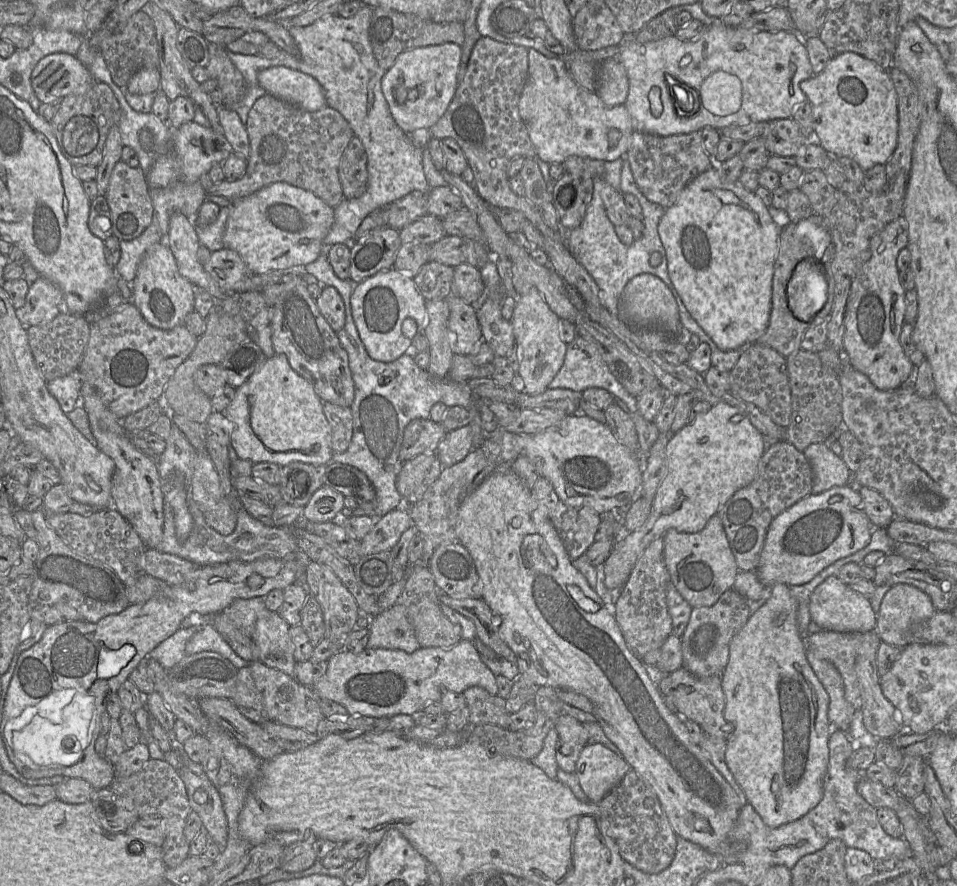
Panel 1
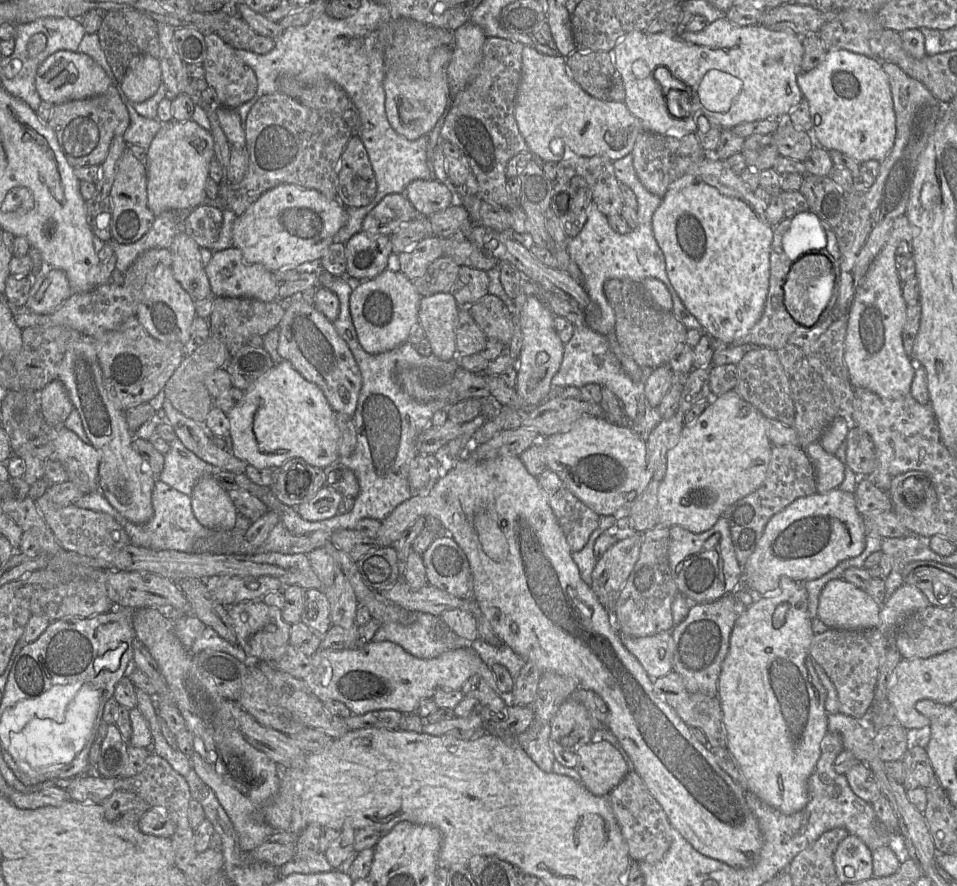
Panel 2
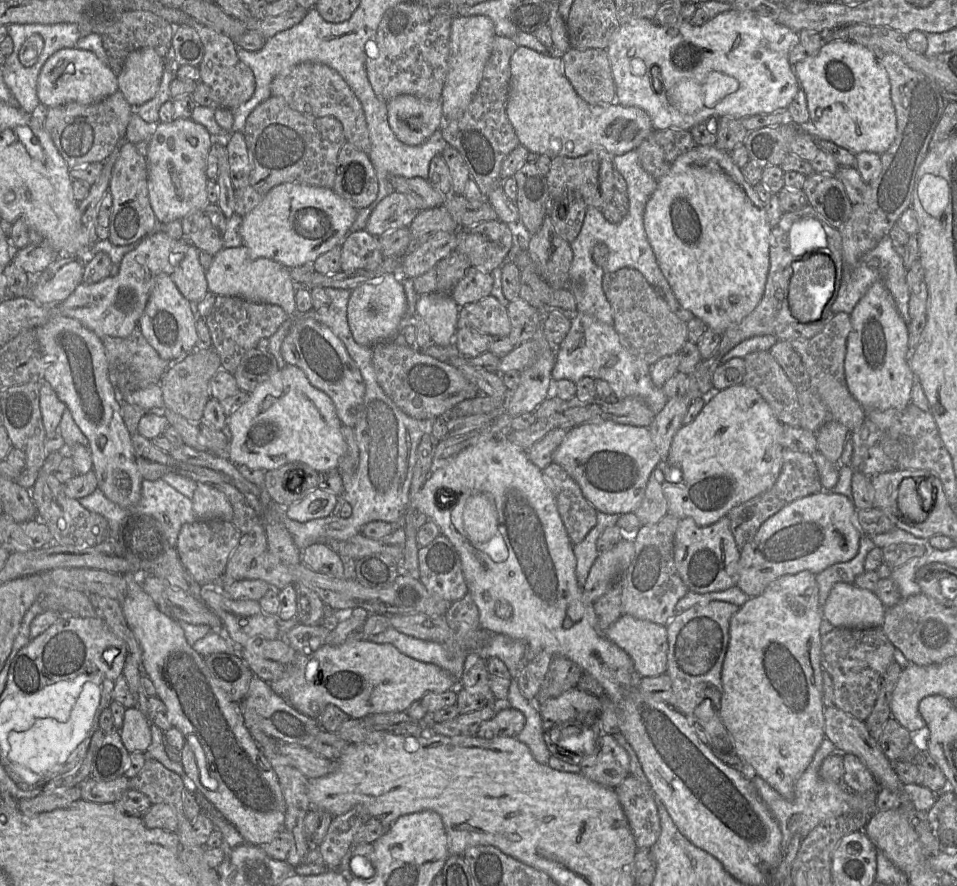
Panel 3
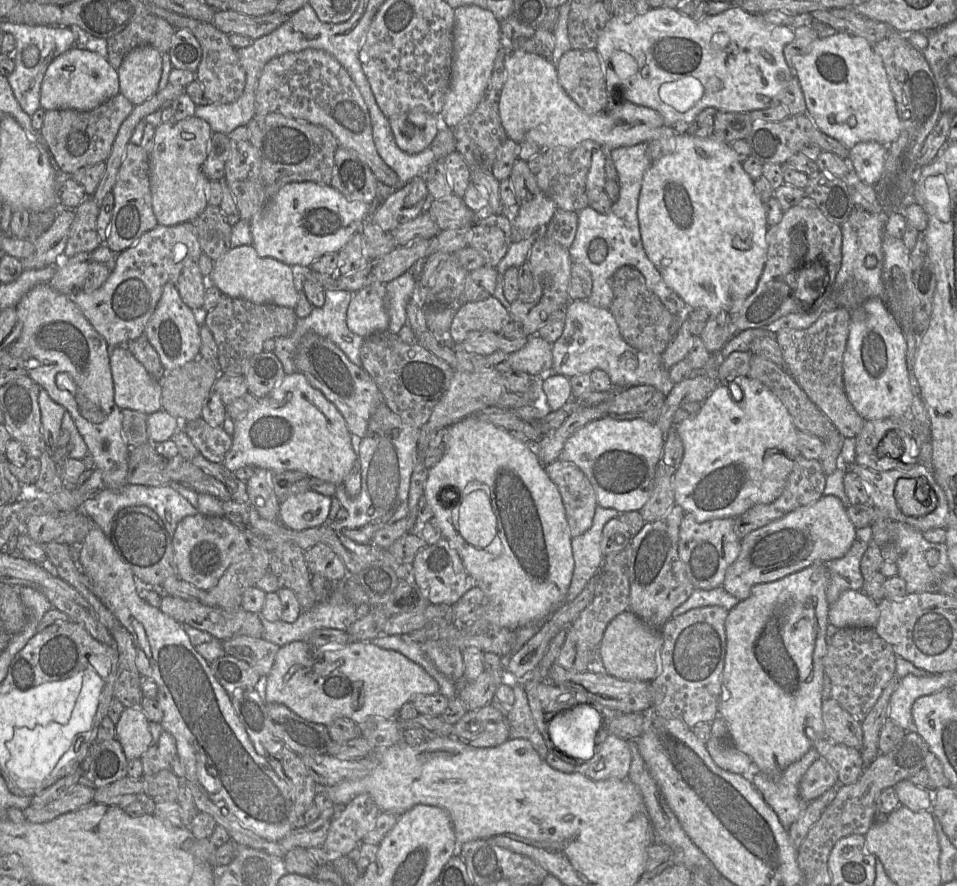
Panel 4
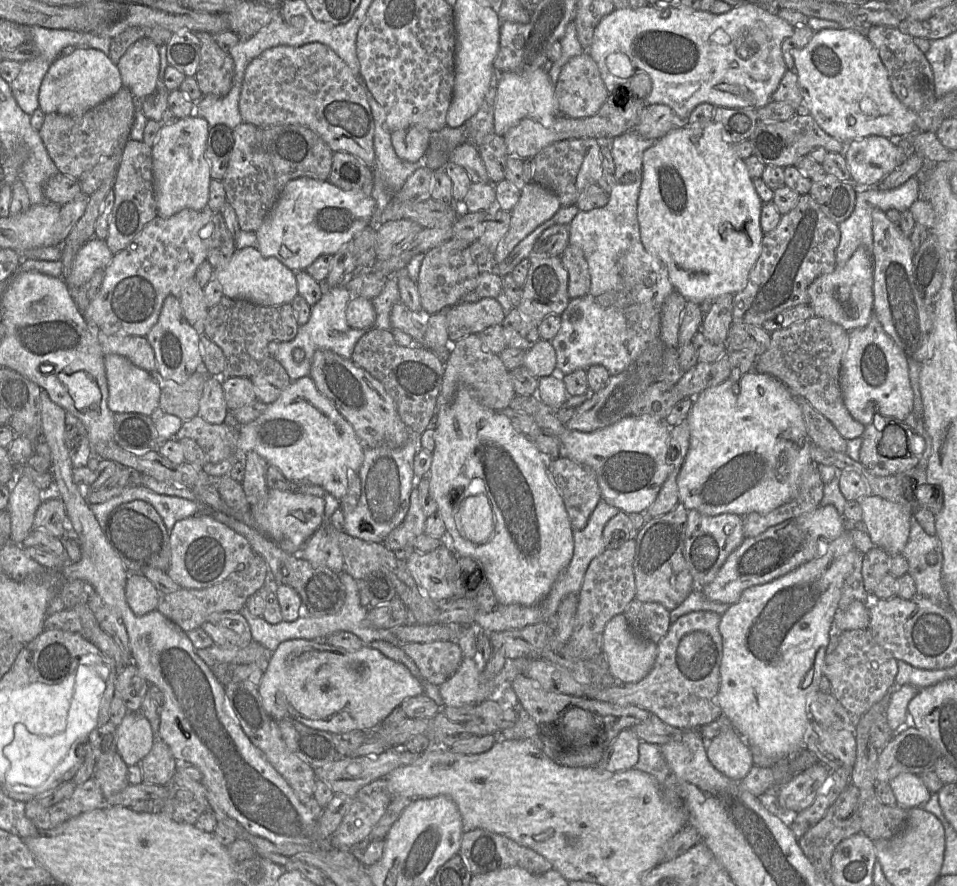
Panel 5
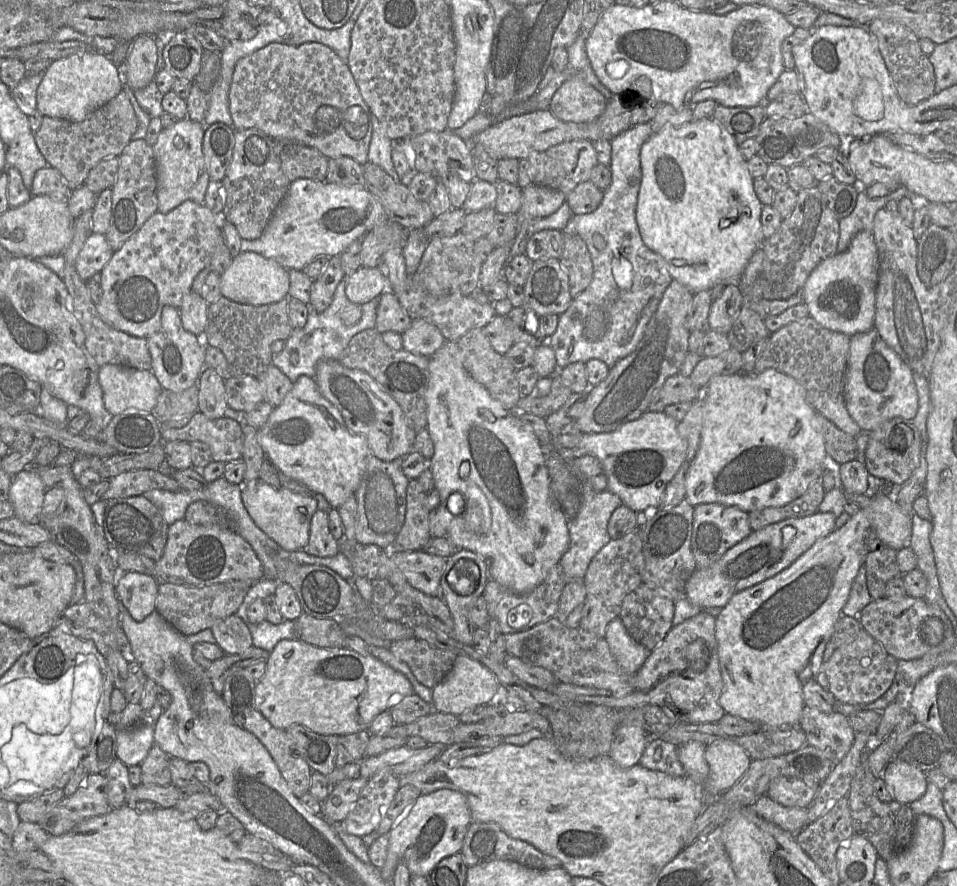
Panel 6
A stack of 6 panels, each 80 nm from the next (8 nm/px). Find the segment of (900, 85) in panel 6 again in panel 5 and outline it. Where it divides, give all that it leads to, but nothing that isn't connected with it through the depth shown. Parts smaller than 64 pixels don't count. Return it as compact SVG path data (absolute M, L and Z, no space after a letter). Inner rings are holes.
M874 25L870 27L867 38L878 51L879 57L887 69L892 90L899 101L914 112L921 112L929 108L937 99L934 75L926 56L916 46L913 37L897 28Z

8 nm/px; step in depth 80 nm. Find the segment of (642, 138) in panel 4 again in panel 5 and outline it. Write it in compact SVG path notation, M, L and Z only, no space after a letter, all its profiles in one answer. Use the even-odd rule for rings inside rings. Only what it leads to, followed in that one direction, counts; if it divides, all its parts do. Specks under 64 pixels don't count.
M544 68L532 72L502 72L494 102L494 133L503 136L522 119L528 118L549 126L559 115L555 96L555 85ZM646 105L633 129L645 139L660 139L674 128L686 127L688 120L678 117L667 105Z

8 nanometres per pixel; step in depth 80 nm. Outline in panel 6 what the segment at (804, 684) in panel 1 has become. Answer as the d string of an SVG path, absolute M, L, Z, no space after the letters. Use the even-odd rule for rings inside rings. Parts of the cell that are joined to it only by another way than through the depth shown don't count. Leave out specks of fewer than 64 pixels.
M868 506L860 508L856 514L850 517L847 523L835 529L828 536L816 541L811 548L803 553L789 567L769 579L737 592L722 608L721 612L716 616L715 637L718 647L719 668L723 681L723 688L718 702L726 714L756 722L760 724L762 728L799 726L802 709L805 706L802 692L803 685L810 680L814 680L822 667L826 645L830 641L836 622L841 616L842 608L849 598L854 579L861 565L865 565L865 559L869 553L867 537L871 529Z

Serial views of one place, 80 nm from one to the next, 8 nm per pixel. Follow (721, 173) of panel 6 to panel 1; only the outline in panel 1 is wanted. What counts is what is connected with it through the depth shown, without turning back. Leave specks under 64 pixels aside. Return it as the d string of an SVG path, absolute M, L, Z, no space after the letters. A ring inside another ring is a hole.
M712 168L691 181L682 190L677 201L665 210L658 225L658 233L666 251L668 274L675 289L688 312L711 337L717 347L722 351L731 351L757 343L757 340L764 334L769 324L774 264L778 253L778 235L780 233L779 227L774 223L769 213L769 209L763 204L761 199L754 193L747 191L739 180L735 183L723 181L718 171Z

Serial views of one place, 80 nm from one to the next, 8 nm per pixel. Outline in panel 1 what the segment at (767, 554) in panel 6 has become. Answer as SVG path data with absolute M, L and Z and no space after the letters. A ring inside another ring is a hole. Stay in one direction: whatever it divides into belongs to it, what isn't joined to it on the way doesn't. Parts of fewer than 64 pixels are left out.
M850 485L809 494L772 520L755 572L766 589L776 583L808 583L837 560L866 547L874 529L862 507L859 491Z

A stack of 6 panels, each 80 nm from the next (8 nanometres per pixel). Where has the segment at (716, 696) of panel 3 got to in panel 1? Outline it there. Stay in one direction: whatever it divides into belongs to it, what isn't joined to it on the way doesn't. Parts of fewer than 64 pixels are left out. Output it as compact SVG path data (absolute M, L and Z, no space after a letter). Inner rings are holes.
M735 589L725 591L709 607L694 607L681 636L682 667L697 677L722 674L729 657L730 642L750 617L749 601Z

